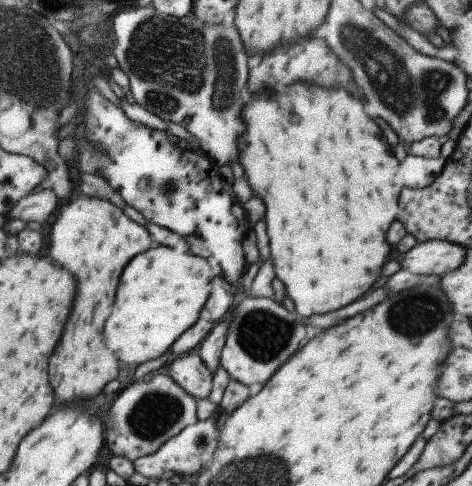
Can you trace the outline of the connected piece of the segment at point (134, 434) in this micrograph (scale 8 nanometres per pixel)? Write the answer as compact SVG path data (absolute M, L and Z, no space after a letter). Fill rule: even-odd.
M159 373L150 381L135 381L118 395L102 419L106 444L116 456L124 456L132 461L155 454L166 441L198 421L196 402L197 399L186 393L168 373Z

